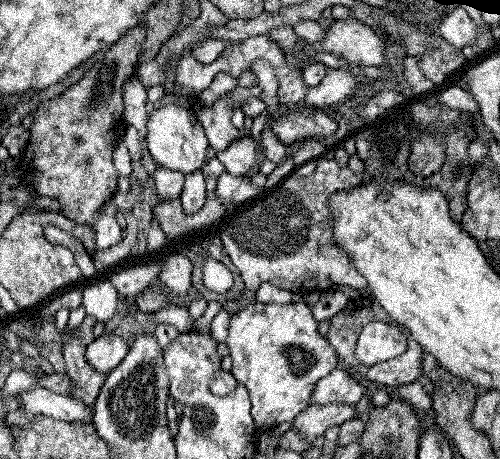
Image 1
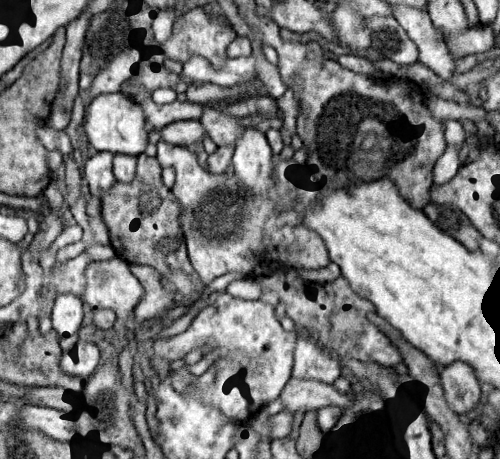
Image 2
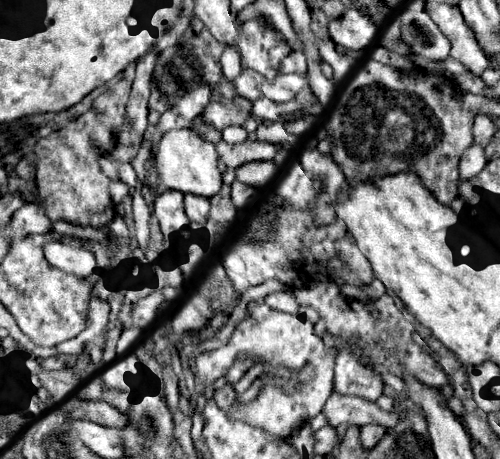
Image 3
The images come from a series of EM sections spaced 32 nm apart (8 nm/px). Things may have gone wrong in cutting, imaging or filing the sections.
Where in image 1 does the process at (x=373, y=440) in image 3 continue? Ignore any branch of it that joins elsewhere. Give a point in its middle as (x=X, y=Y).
(x=353, y=429)

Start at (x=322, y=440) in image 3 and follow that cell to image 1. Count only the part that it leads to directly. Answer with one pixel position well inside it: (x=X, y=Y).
(x=291, y=441)

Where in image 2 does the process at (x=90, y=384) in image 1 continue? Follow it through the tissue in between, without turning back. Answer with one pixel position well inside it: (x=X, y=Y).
(x=37, y=362)

